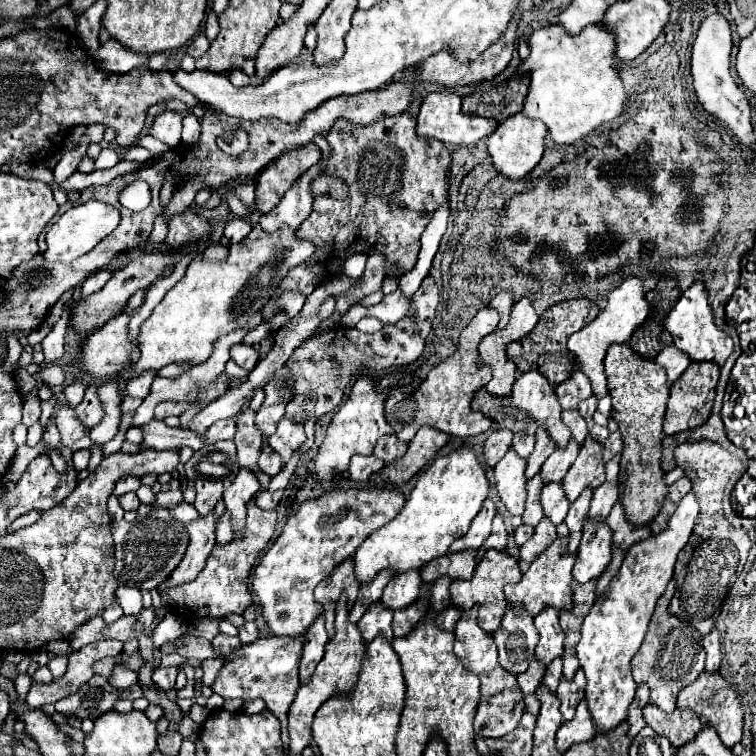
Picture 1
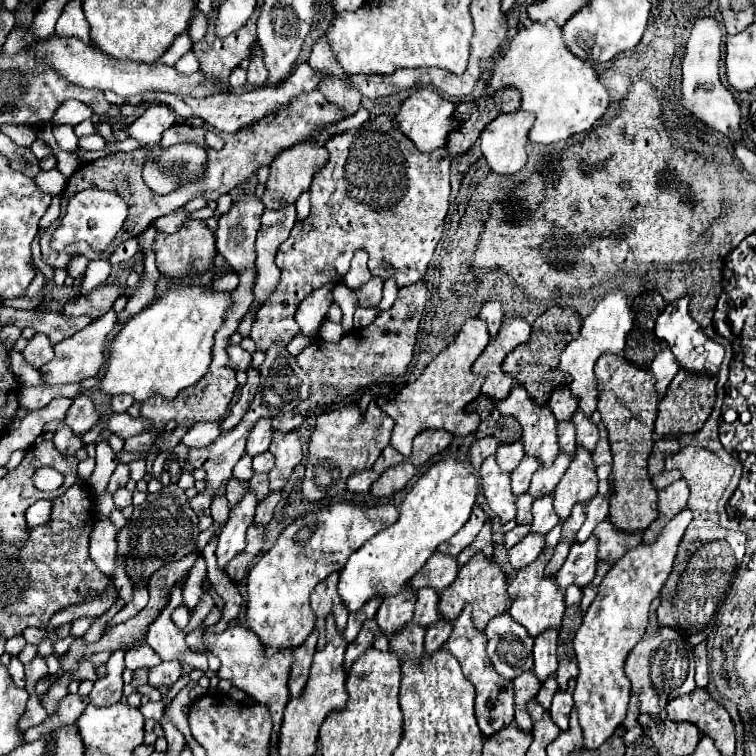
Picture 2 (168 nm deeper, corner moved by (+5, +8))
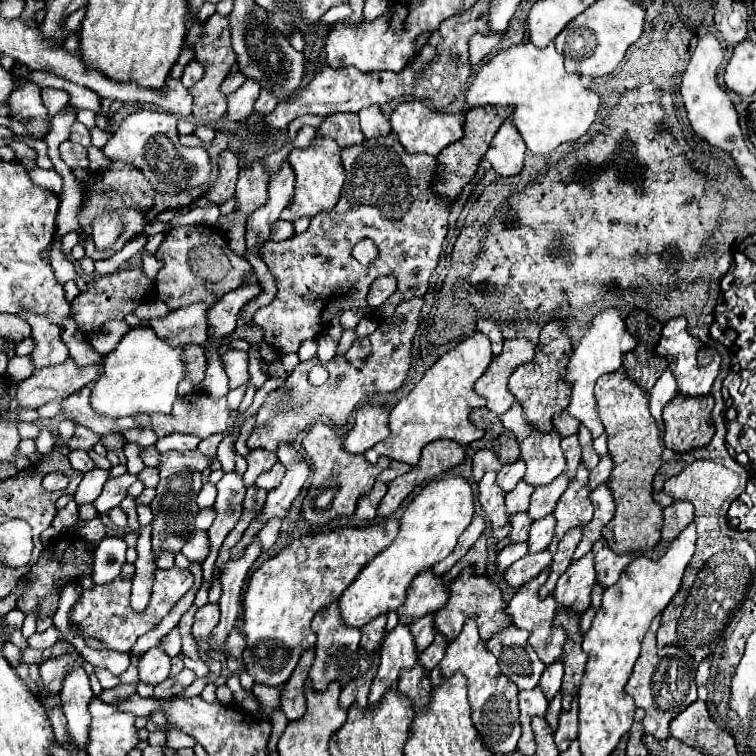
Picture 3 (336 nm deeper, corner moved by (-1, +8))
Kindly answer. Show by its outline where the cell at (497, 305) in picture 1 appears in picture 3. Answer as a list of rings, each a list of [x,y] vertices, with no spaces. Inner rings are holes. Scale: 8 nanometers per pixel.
[[[492,318],[478,320],[478,330],[480,330],[480,332],[486,332],[486,336],[488,336],[490,342],[492,342],[492,352],[494,352],[494,354],[500,354],[502,342],[504,342],[500,322],[498,322],[498,320],[492,320]]]

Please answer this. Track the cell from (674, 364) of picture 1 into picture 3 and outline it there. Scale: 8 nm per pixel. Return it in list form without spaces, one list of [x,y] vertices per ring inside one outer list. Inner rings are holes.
[[[666,370],[666,372],[658,378],[658,382],[654,384],[654,388],[650,390],[650,412],[652,412],[652,416],[656,418],[660,430],[664,428],[664,426],[662,426],[662,408],[664,408],[664,404],[666,404],[670,398],[674,398],[676,392],[678,392],[678,390],[676,390],[676,378],[674,378],[674,372],[672,372],[672,370]]]

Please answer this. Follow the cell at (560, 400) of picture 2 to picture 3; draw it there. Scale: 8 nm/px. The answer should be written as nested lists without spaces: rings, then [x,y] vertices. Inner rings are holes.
[[[562,410],[560,414],[556,414],[554,420],[552,420],[552,424],[554,424],[554,428],[560,432],[562,438],[566,438],[566,436],[570,436],[570,434],[576,434],[576,432],[578,432],[578,426],[580,426],[580,422],[578,422],[576,418],[572,418],[566,410]]]

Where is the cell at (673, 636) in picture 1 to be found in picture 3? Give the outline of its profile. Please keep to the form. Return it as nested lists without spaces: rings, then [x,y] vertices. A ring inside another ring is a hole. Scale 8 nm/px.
[[[660,618],[652,620],[650,630],[646,632],[642,640],[642,652],[634,666],[634,672],[626,684],[626,692],[634,696],[636,706],[646,710],[644,716],[644,730],[654,734],[658,740],[664,740],[670,730],[670,720],[680,714],[686,706],[690,706],[696,696],[696,660],[682,650],[680,646],[658,646],[656,644],[656,630],[658,630]]]

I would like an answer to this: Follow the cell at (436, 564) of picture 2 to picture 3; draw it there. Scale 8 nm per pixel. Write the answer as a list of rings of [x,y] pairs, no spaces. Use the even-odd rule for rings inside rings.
[[[432,568],[424,570],[414,578],[410,584],[410,594],[406,596],[406,602],[402,606],[400,620],[402,622],[414,622],[414,618],[422,618],[422,614],[440,610],[448,600],[448,584],[442,580],[442,576],[434,574]]]

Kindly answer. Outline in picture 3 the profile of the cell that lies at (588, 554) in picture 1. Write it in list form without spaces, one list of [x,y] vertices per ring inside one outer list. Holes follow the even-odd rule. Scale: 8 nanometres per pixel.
[[[588,552],[586,556],[572,560],[568,570],[558,578],[554,598],[560,606],[576,608],[578,614],[586,610],[590,604],[590,592],[596,582],[596,570],[594,570],[594,552]]]

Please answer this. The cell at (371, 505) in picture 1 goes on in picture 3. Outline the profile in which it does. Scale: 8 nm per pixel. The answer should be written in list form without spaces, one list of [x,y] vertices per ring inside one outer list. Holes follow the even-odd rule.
[[[386,520],[364,528],[338,526],[324,532],[304,534],[276,556],[266,560],[250,576],[244,596],[244,666],[254,682],[266,686],[282,686],[298,664],[300,654],[316,644],[310,628],[312,616],[328,606],[348,588],[362,566],[380,550],[384,550],[400,532],[398,520]]]

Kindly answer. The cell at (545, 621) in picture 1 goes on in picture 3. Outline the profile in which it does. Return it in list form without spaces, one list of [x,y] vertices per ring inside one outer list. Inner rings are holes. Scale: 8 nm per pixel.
[[[556,660],[554,664],[548,664],[542,678],[540,678],[540,688],[544,690],[546,698],[552,700],[554,694],[560,690],[560,682],[562,682],[562,674],[564,674],[564,664],[562,660]]]

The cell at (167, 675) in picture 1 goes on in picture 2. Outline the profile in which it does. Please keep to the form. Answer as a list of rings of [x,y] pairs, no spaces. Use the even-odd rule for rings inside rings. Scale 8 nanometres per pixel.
[[[160,662],[158,666],[150,668],[150,686],[172,686],[182,676],[180,662]]]

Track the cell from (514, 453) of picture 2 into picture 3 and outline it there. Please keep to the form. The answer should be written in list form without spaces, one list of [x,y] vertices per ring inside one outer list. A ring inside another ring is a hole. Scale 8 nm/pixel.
[[[518,458],[516,462],[508,462],[502,466],[502,470],[498,472],[498,484],[510,492],[524,476],[524,470],[526,470],[526,464],[522,462],[522,458]]]

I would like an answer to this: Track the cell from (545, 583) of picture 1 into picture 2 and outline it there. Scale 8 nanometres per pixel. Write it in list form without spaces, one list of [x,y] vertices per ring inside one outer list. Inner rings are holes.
[[[546,548],[536,558],[536,562],[518,570],[516,578],[508,584],[508,594],[512,600],[512,606],[508,612],[510,612],[512,620],[516,620],[518,624],[522,624],[528,630],[528,634],[532,638],[536,638],[538,634],[542,634],[550,628],[558,630],[562,616],[564,616],[564,594],[558,590],[558,586],[552,578],[544,578],[544,568],[550,562],[550,558],[552,558],[552,548]]]

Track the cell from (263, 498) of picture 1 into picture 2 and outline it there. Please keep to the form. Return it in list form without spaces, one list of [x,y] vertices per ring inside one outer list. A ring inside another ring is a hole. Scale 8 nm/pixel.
[[[270,492],[270,494],[258,504],[258,508],[256,508],[256,518],[254,518],[254,522],[256,522],[258,526],[266,526],[266,524],[272,520],[272,512],[274,512],[274,506],[278,504],[278,500],[280,500],[280,494]]]

